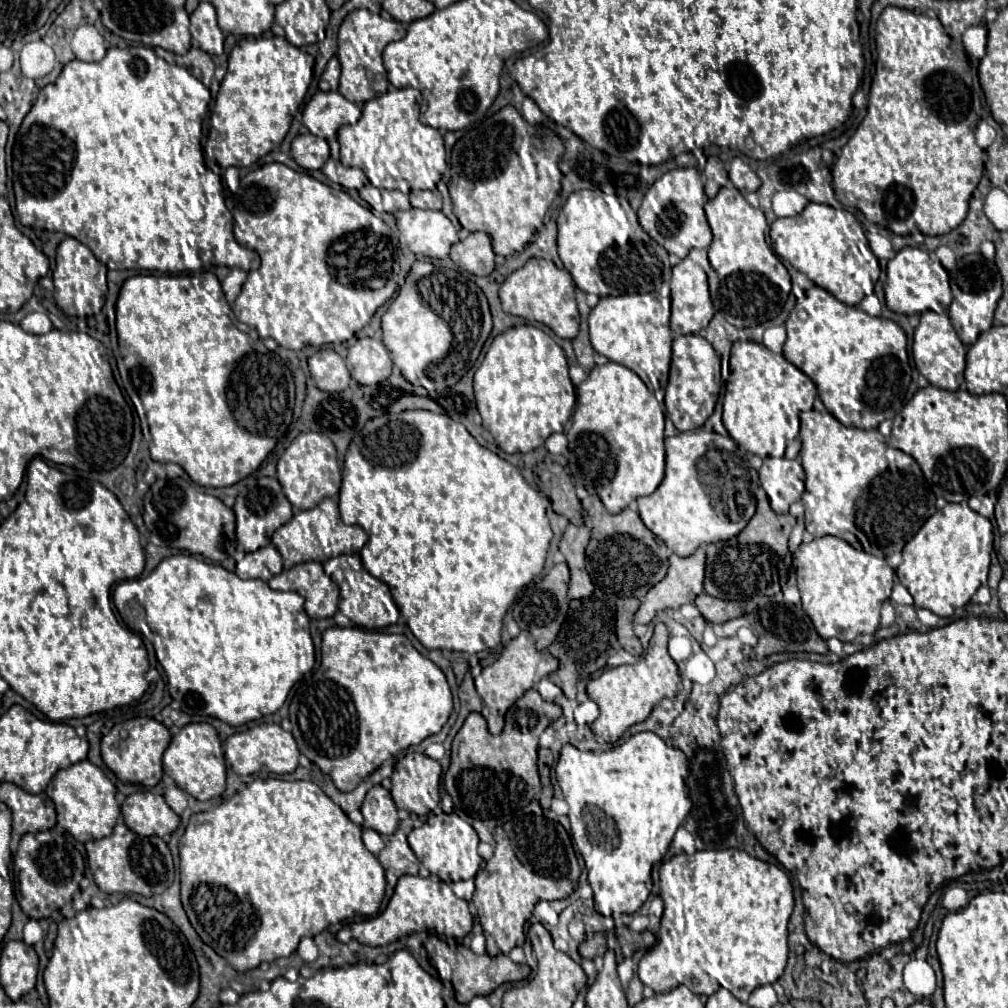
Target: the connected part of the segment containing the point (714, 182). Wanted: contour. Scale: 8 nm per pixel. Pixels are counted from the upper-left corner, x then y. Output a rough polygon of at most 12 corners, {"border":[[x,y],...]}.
{"border":[[707,158],[704,191],[714,199],[718,190],[729,183],[723,162]]}

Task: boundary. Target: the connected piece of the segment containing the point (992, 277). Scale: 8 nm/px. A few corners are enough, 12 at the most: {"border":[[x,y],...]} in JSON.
{"border":[[980,253],[950,271],[948,317],[970,347],[992,327],[1002,297],[994,261]]}

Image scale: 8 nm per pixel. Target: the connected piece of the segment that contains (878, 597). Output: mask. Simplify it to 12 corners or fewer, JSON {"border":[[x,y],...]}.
{"border":[[838,537],[796,549],[822,639],[874,635],[894,569]]}

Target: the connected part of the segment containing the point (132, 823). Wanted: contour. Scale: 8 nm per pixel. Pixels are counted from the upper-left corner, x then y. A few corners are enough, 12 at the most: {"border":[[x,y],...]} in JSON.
{"border":[[136,791],[122,803],[128,829],[170,835],[180,817],[164,797]]}

